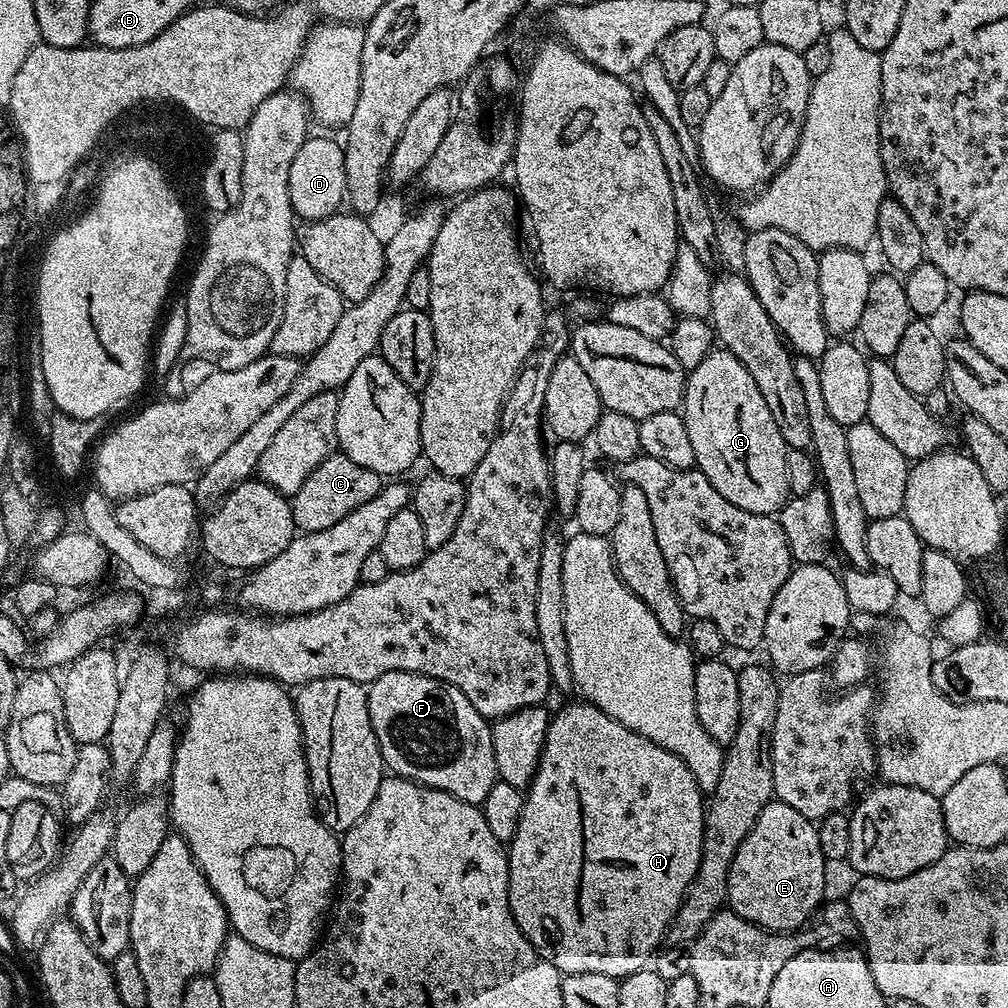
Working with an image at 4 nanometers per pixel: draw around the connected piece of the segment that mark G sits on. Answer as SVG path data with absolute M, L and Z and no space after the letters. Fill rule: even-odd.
M713 350L694 371L687 373L682 415L690 434L690 446L694 446L695 467L710 478L710 486L714 486L726 502L734 502L734 506L750 514L779 513L790 499L786 474L786 454L790 449L782 438L782 430L778 430L778 422L774 422L774 414L770 414L770 406L766 406L766 398L762 398L754 378L750 378L750 372L734 354Z

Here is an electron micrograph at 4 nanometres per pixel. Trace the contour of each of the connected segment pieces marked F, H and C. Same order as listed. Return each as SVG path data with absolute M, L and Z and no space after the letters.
M387 672L373 680L368 688L368 709L374 734L381 746L388 744L388 736L413 760L424 768L436 768L430 777L434 788L462 798L462 802L483 805L486 794L498 782L496 763L494 762L494 742L492 741L492 724L454 686L417 672Z
M590 702L568 704L560 713L553 715L548 722L548 733L544 749L540 755L540 765L536 777L526 789L524 810L520 815L518 830L507 845L508 869L510 870L510 910L522 930L522 934L543 955L551 959L552 965L564 976L570 974L606 974L623 978L640 971L653 959L654 953L661 947L668 923L679 910L684 897L688 895L688 887L696 877L696 871L702 858L702 838L704 837L704 814L706 796L701 792L694 774L678 758L670 754L662 746L650 742L650 738L642 738L642 734L634 734L622 722L610 718L602 710L598 710Z
M337 450L327 456L302 482L302 486L291 497L292 517L301 533L317 532L334 526L334 522L342 522L350 510L358 510L362 502L370 502L377 496L382 487L382 477L374 470L366 470L366 466L358 466L354 458Z

